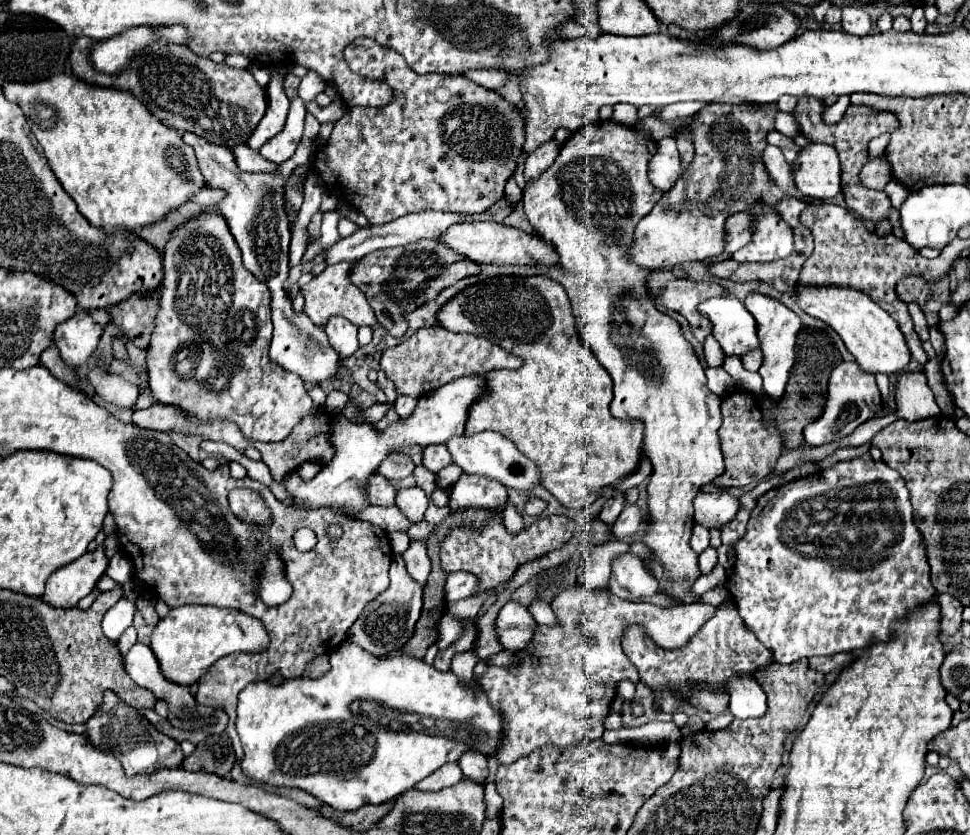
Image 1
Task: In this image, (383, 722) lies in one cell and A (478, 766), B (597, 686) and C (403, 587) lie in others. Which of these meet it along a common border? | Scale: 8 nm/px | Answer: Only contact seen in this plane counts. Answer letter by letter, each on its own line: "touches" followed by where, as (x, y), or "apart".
A: touches (474, 750)
B: touches (498, 716)
C: touches (368, 651)

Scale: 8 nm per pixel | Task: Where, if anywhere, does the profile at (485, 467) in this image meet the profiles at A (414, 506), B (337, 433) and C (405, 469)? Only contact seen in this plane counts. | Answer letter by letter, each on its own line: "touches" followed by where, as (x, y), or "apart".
A: apart
B: touches (455, 437)
C: apart

